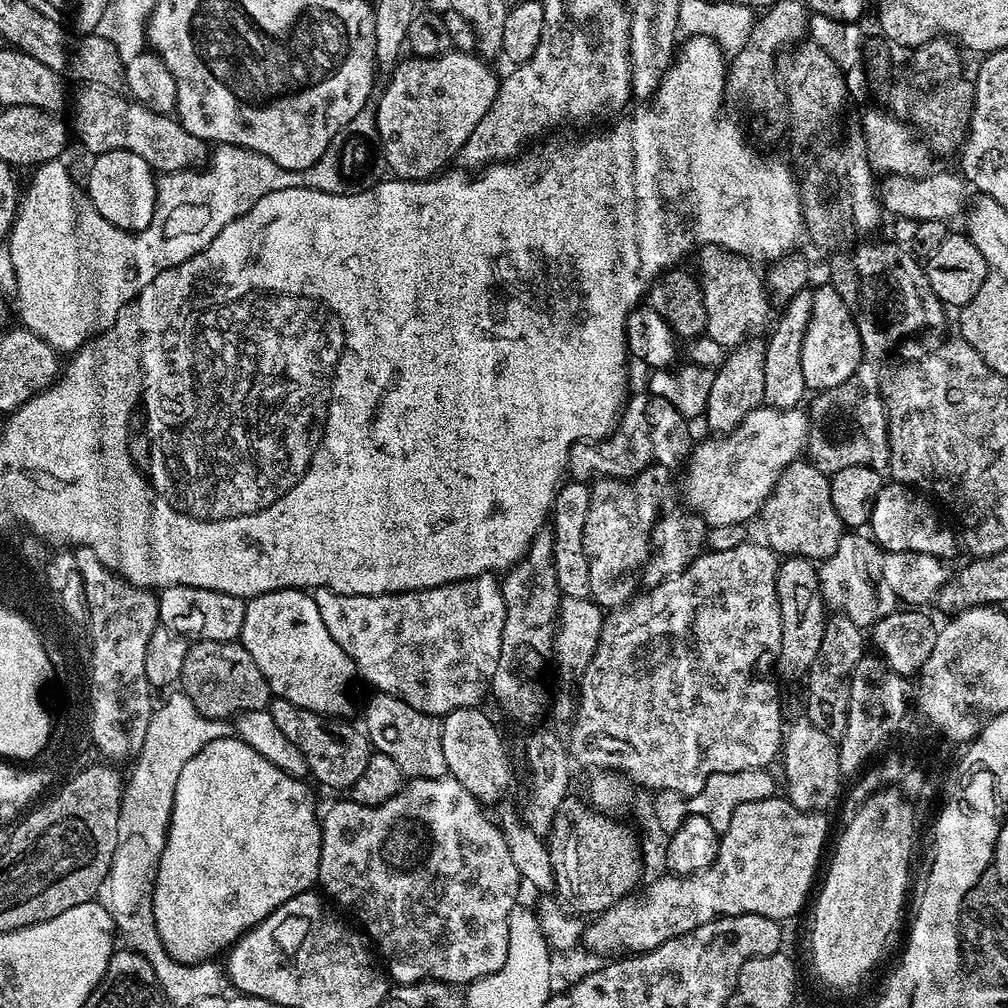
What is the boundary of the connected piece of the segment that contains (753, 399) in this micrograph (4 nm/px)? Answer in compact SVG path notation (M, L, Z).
M749 338L727 353L724 365L712 373L710 398L704 407L704 416L713 428L713 433L727 434L733 432L740 423L756 408L764 404L764 391L766 390L766 354L763 339Z

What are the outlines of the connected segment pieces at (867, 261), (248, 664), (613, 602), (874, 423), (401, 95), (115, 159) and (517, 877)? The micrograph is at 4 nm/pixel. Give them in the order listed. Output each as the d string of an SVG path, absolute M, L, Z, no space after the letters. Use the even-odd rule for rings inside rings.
M860 244L853 252L844 252L832 260L830 287L838 290L842 302L846 302L846 310L850 310L858 326L860 345L869 357L884 356L891 348L898 347L907 336L924 332L927 328L940 328L944 324L946 306L938 294L934 294L925 265L907 250L896 244Z
M197 640L189 643L178 684L191 700L193 709L209 720L231 721L241 712L262 712L273 699L262 670L258 670L258 662L254 662L250 650L235 640Z
M651 464L635 479L595 479L590 487L590 510L582 530L582 546L590 562L591 599L604 610L615 610L629 599L630 592L616 583L635 568L643 569L652 551L652 528L662 515L660 503L672 492L670 470Z
M868 358L861 359L858 370L846 378L837 388L829 388L815 398L812 405L806 408L808 418L808 446L806 459L814 465L819 472L831 474L838 470L846 470L846 466L868 466L877 470L888 467L890 458L890 442L888 441L888 410L884 406L884 397L880 394L881 369L876 369L873 361Z
M453 50L434 58L404 58L392 71L388 86L374 104L380 151L384 153L387 171L402 180L427 180L447 169L448 164L459 157L462 146L474 126L482 122L482 114L490 110L498 91L498 76L495 76L479 55L468 50Z
M114 150L91 161L92 169L88 172L86 191L98 213L107 222L120 227L124 231L138 232L146 230L156 213L157 173L138 154L130 154L126 150Z
M451 775L439 776L436 780L412 778L405 783L398 794L394 794L386 802L381 804L359 804L350 798L340 800L328 813L323 813L322 827L322 854L320 855L320 879L319 887L325 897L337 900L344 908L349 908L358 919L364 923L363 931L372 935L371 943L378 949L379 955L384 955L383 963L386 971L397 985L417 984L420 980L443 980L453 986L467 986L474 980L481 980L483 976L494 974L502 970L502 962L506 962L506 942L510 942L510 910L518 903L516 896L522 889L522 877L518 866L514 866L514 858L510 856L510 846L506 844L506 838L500 833L500 827L495 819L484 812L480 801L476 800L462 786L462 782L452 779Z

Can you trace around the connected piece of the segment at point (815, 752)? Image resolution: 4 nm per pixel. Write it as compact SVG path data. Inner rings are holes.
M800 718L787 725L782 737L782 761L784 760L784 780L788 783L786 799L803 812L819 813L820 808L828 808L840 796L840 749L831 736L822 734L806 718Z

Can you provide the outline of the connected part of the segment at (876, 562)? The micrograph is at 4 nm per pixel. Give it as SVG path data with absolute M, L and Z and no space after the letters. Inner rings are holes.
M844 534L838 542L838 550L830 558L819 561L820 593L829 609L850 618L862 630L871 629L876 621L897 611L898 601L894 590L882 572L884 552L868 534Z

